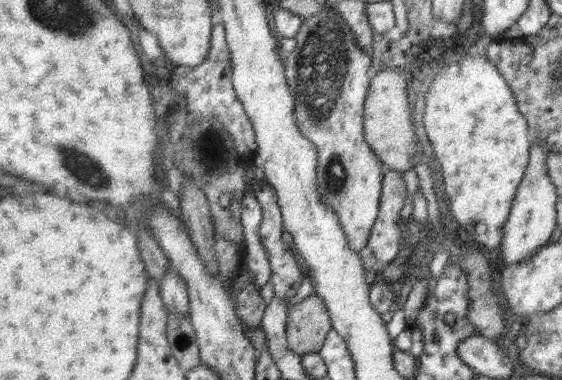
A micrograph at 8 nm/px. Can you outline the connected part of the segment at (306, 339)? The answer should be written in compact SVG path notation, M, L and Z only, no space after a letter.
M316 294L309 295L288 310L285 335L292 352L303 357L318 353L331 328L325 302Z

